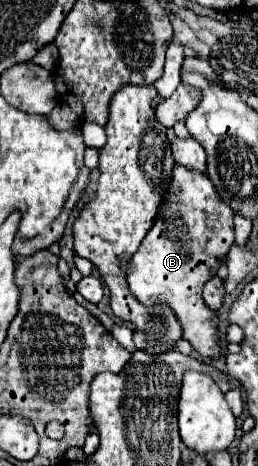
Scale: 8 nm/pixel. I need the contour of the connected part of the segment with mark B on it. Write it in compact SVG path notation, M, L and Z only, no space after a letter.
M175 166L159 216L129 262L127 282L131 294L147 306L157 302L171 306L183 326L183 338L191 342L195 352L207 358L219 358L221 344L219 318L203 300L203 284L211 280L211 276L217 276L221 260L229 254L233 242L231 206L219 200L207 176Z

